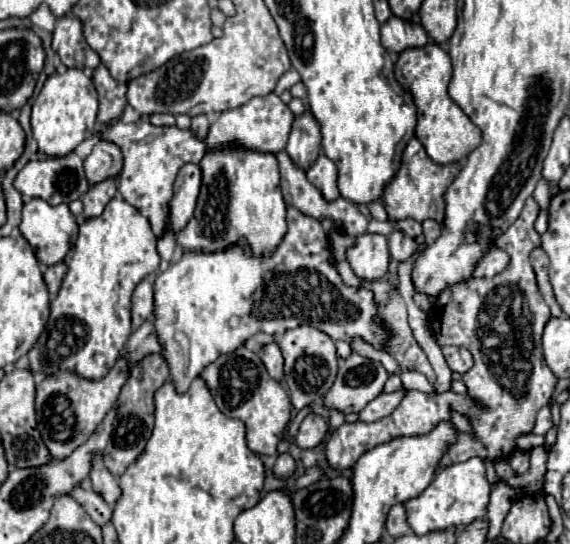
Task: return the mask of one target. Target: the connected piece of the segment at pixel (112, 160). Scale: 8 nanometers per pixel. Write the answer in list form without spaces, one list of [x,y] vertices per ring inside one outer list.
[[[100,140],[92,154],[84,160],[84,170],[90,186],[100,184],[108,178],[118,178],[122,174],[122,152],[118,146]]]

